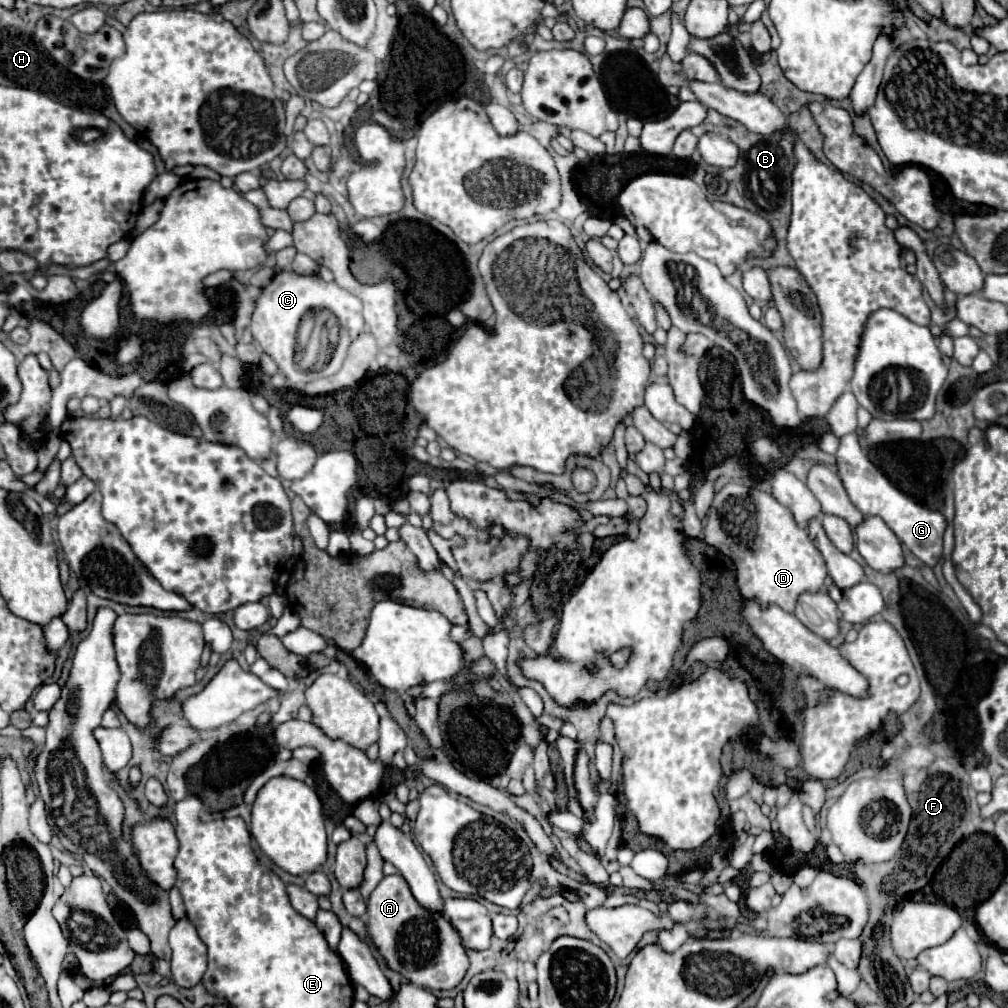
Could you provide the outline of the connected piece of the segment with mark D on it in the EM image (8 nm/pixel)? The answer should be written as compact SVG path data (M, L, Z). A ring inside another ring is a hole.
M728 483L714 495L704 527L704 541L734 561L740 595L756 599L760 607L778 605L792 613L798 595L822 591L828 575L822 555L818 555L808 531L794 523L792 513L770 493L746 485Z

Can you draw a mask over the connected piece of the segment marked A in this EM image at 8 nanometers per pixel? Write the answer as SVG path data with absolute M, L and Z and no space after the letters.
M402 875L384 877L370 893L366 929L386 965L418 987L454 989L470 967L466 947L462 947L458 931L450 927L450 921L442 911L426 911L426 907L414 899Z

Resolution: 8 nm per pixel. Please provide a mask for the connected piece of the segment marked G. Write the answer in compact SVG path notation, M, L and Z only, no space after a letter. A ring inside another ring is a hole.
M856 433L844 435L840 439L840 447L836 453L838 459L838 475L850 495L850 501L864 513L864 515L878 515L894 533L896 537L928 567L934 567L942 557L942 537L946 531L946 517L940 511L928 509L910 497L906 497L898 487L875 466L864 449L858 443Z

